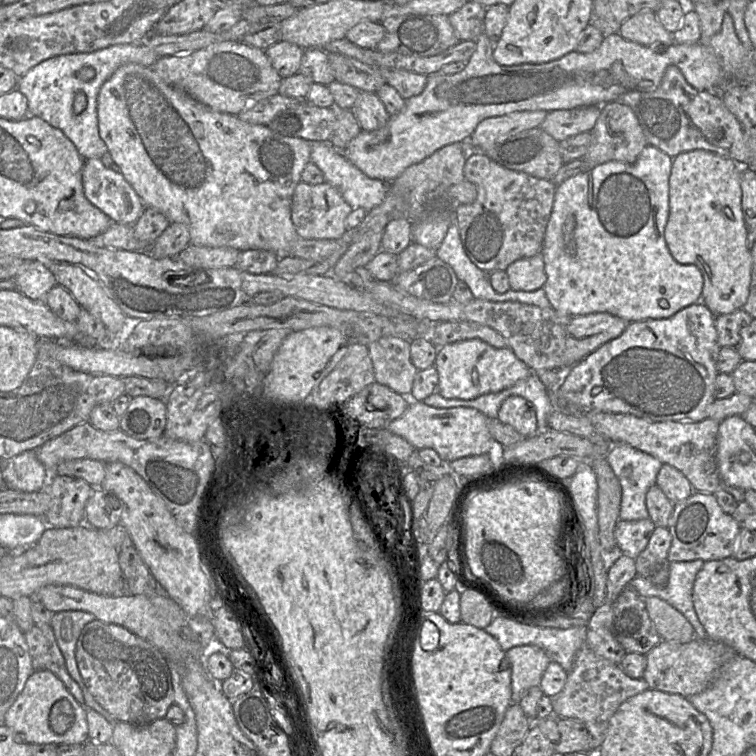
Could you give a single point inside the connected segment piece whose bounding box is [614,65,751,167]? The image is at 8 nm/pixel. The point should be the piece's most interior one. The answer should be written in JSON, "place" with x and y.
{"place":[675,118]}

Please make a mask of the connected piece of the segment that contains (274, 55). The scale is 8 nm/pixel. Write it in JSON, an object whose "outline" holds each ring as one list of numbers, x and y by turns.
{"outline":[[281,39,269,46,265,53,273,68,285,78,298,72,304,49]]}

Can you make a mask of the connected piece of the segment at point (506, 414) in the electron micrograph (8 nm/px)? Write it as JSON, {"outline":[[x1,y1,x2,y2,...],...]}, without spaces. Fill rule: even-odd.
{"outline":[[510,396,503,401,498,411,498,420,510,425,524,437,538,433,536,410,533,404,521,396]]}

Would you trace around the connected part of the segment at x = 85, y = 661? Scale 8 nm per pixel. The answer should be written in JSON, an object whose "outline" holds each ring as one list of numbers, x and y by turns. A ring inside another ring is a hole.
{"outline":[[98,619,82,630,75,657,84,684,96,702,116,720,147,725,165,717,174,703,167,657,128,629]]}

